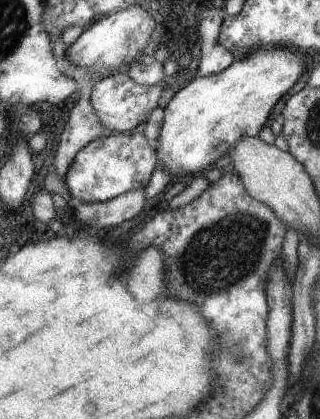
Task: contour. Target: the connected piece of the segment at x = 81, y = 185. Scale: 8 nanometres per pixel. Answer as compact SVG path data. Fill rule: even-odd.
M143 132L105 134L79 150L64 181L72 200L102 203L123 193L144 189L159 162L156 142L147 140Z

